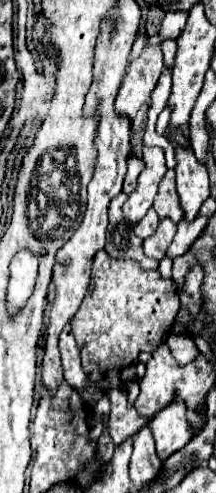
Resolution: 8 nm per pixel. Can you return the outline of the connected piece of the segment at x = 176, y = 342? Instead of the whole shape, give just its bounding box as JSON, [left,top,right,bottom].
[167,333,199,365]

